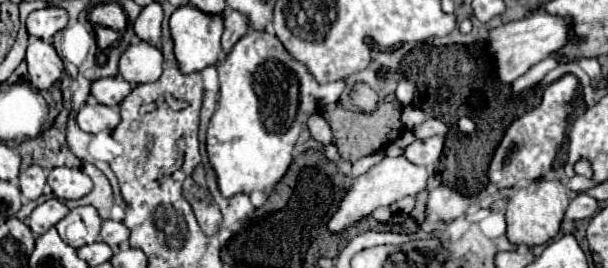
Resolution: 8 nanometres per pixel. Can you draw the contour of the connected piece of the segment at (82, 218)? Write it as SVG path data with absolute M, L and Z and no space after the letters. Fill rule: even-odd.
M88 205L88 207L72 209L62 221L58 221L56 229L62 235L62 239L66 239L66 243L78 249L98 239L100 225L102 225L102 219L98 211L94 211L94 207Z

